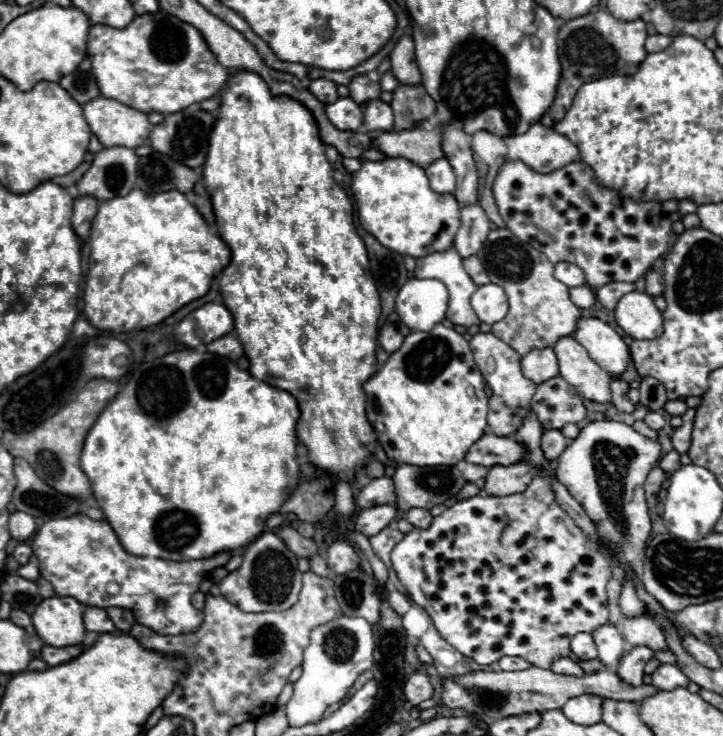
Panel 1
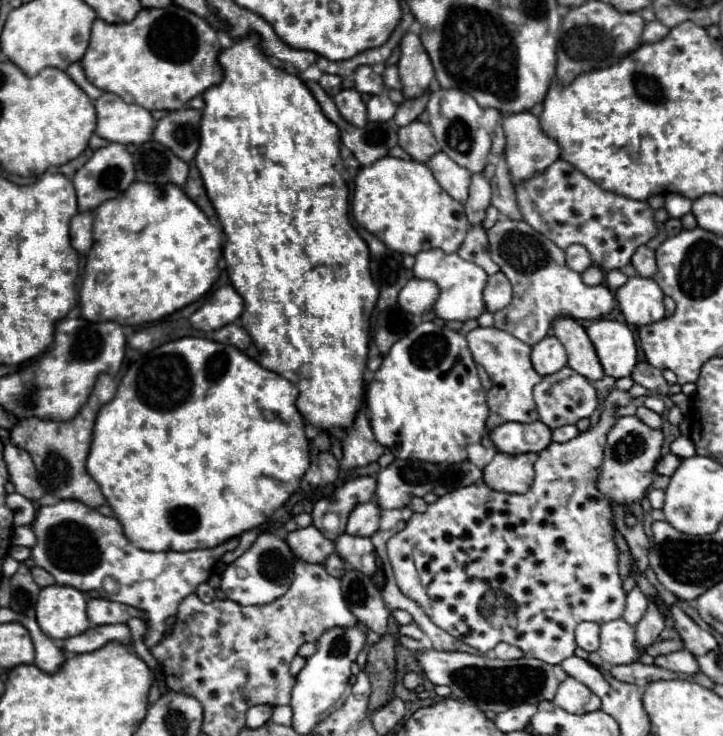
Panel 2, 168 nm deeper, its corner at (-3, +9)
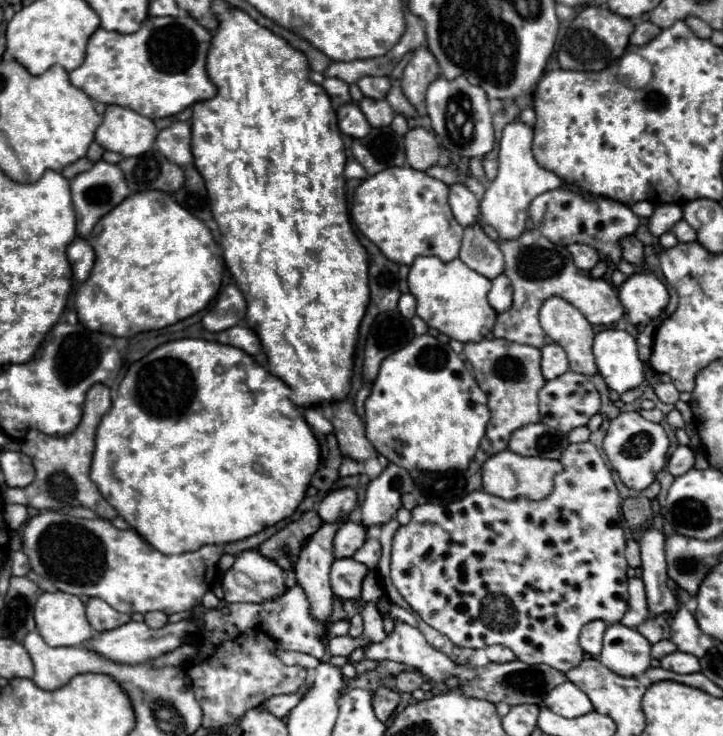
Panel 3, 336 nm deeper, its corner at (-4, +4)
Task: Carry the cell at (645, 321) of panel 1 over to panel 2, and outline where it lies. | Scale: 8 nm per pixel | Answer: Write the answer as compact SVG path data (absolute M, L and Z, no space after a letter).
M628 278L628 282L618 288L616 300L628 324L646 326L664 318L664 292L652 278Z

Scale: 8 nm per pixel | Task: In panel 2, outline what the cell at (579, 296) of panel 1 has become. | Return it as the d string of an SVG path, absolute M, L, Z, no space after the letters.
M592 264L588 270L582 272L582 280L590 286L596 286L596 284L602 284L604 282L604 270L598 268L596 264Z

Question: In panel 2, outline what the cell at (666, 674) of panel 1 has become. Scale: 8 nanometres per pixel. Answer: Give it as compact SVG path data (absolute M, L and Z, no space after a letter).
M678 650L672 654L658 656L656 666L662 666L662 668L674 670L674 672L684 672L684 674L696 674L700 670L694 654L690 654L688 650Z

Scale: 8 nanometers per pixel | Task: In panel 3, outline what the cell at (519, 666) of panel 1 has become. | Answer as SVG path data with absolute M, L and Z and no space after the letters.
M491 645L491 647L485 647L485 653L489 657L489 661L495 661L495 663L509 663L515 659L515 653L503 645Z

